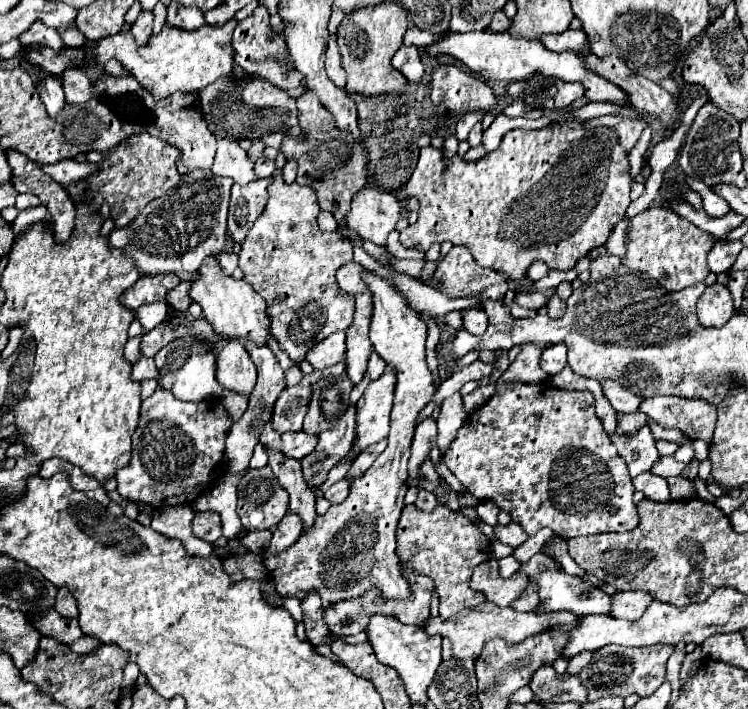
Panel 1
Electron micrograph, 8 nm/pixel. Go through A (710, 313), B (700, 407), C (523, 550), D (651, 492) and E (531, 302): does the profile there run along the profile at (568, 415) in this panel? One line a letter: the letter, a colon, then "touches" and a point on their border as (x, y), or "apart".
A: apart
B: apart
C: touches (543, 528)
D: touches (633, 485)
E: apart

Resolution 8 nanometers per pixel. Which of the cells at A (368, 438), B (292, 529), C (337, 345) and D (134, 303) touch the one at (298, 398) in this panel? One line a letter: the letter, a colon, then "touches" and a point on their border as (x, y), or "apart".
A: apart
B: apart
C: touches (330, 366)
D: apart

